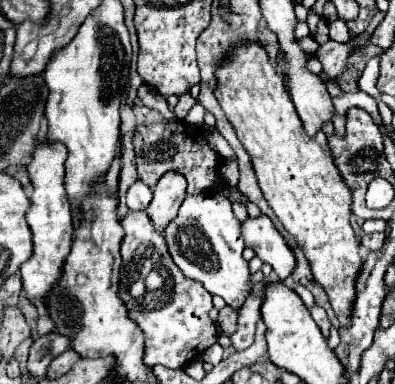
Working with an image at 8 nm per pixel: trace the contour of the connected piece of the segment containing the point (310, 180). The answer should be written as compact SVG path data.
M239 42L215 72L215 96L251 156L265 200L303 246L315 282L325 288L341 326L347 326L355 298L355 278L363 260L349 222L351 190L333 164L325 134L319 130L315 138L307 136L295 106L291 106L283 76L259 42Z

